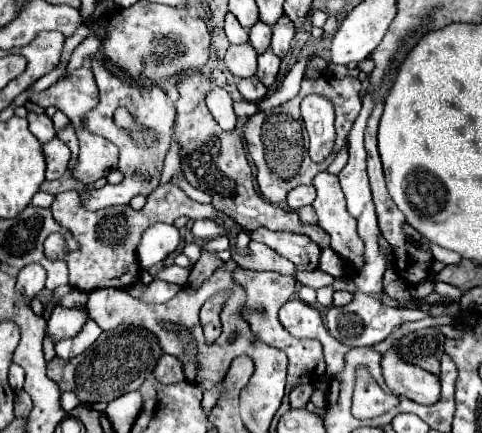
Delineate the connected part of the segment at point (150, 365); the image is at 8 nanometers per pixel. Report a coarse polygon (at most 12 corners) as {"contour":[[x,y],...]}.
{"contour":[[142,327],[104,331],[46,373],[84,405],[140,389],[162,349]]}

